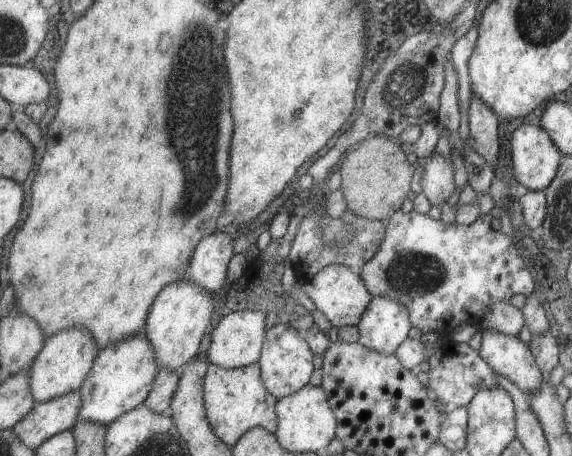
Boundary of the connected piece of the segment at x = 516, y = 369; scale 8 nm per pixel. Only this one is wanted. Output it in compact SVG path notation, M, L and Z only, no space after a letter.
M490 329L481 333L480 358L495 370L496 375L508 377L528 394L540 386L544 375L531 348L518 335Z

